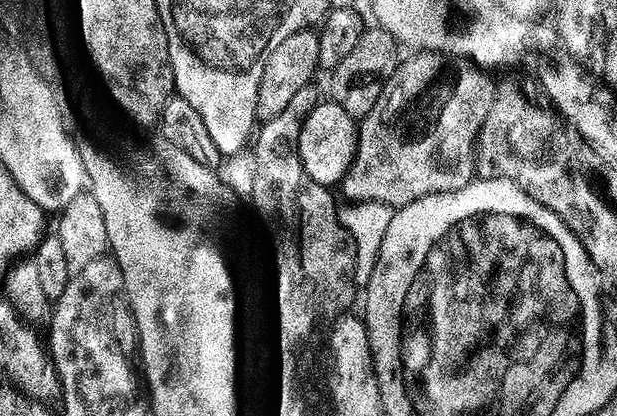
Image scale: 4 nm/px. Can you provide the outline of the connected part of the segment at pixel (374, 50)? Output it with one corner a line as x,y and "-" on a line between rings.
375,25
372,28
372,31
371,28
364,30
361,41
357,41
355,48
345,56
345,61
341,61
341,65
337,65
329,75
330,98
337,105
341,105
345,113
356,117
367,115
373,105
380,103
381,93
387,88
387,82
391,80
391,75
401,62
401,45
398,41
382,27

